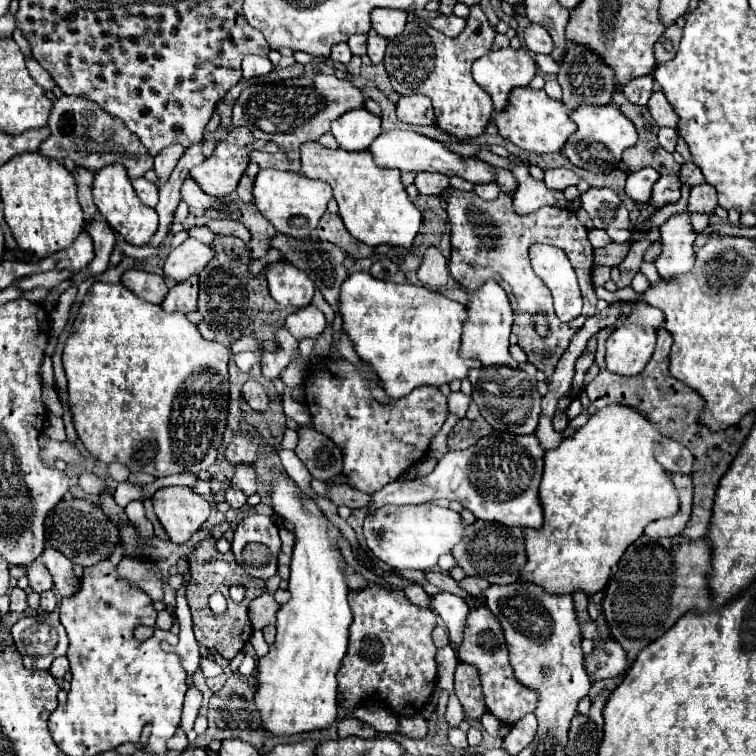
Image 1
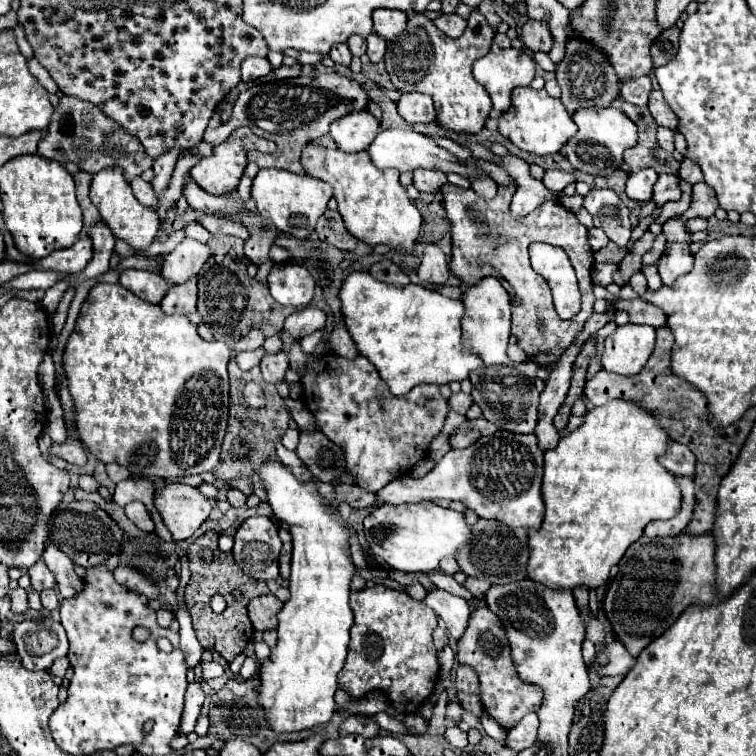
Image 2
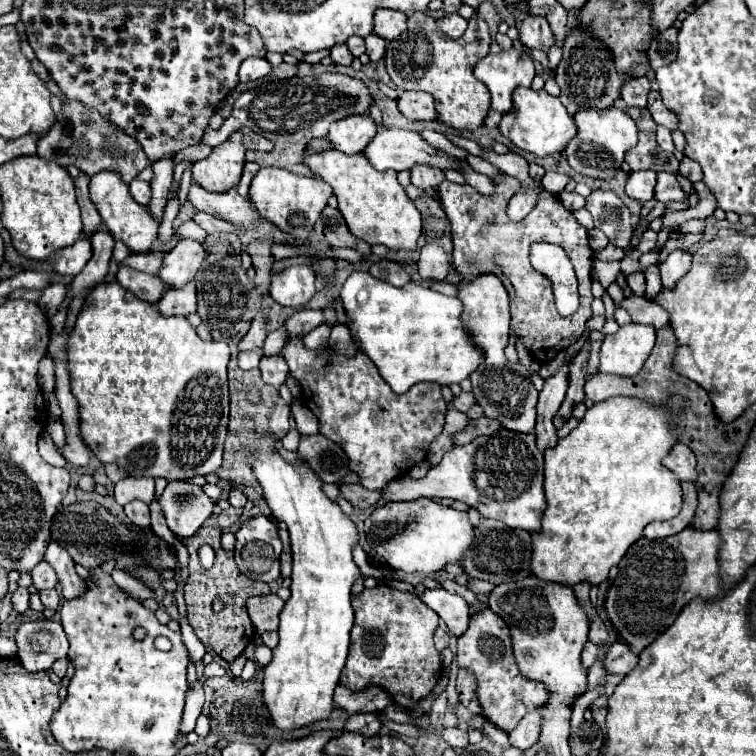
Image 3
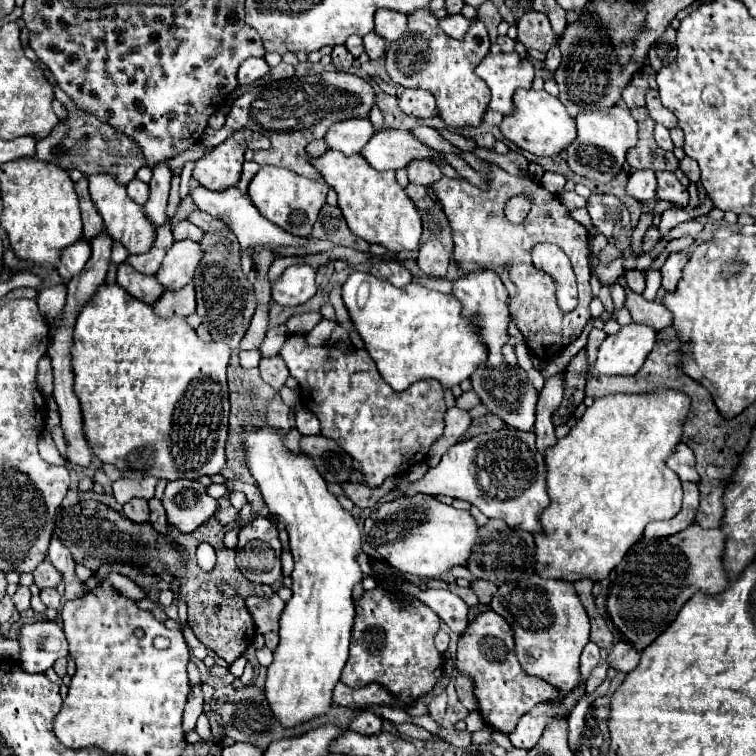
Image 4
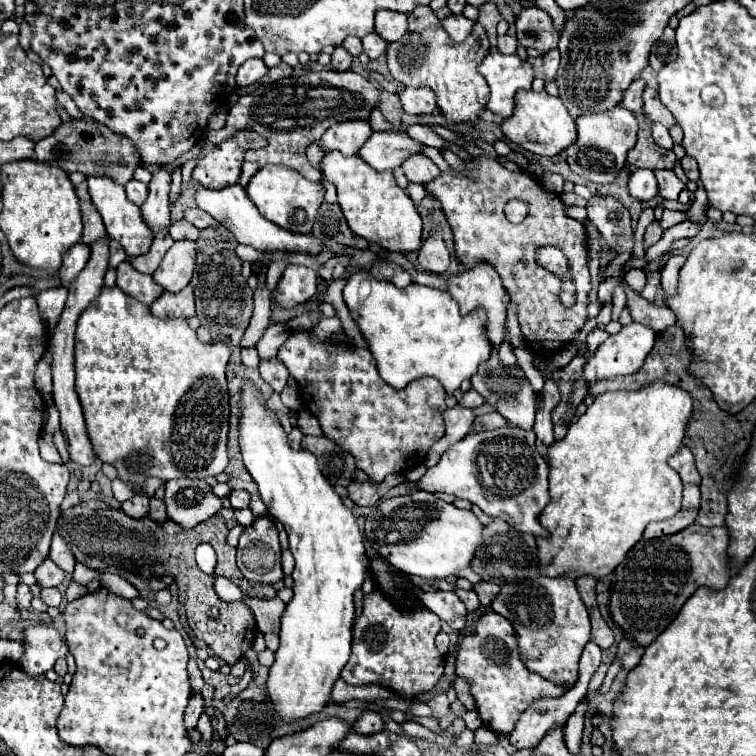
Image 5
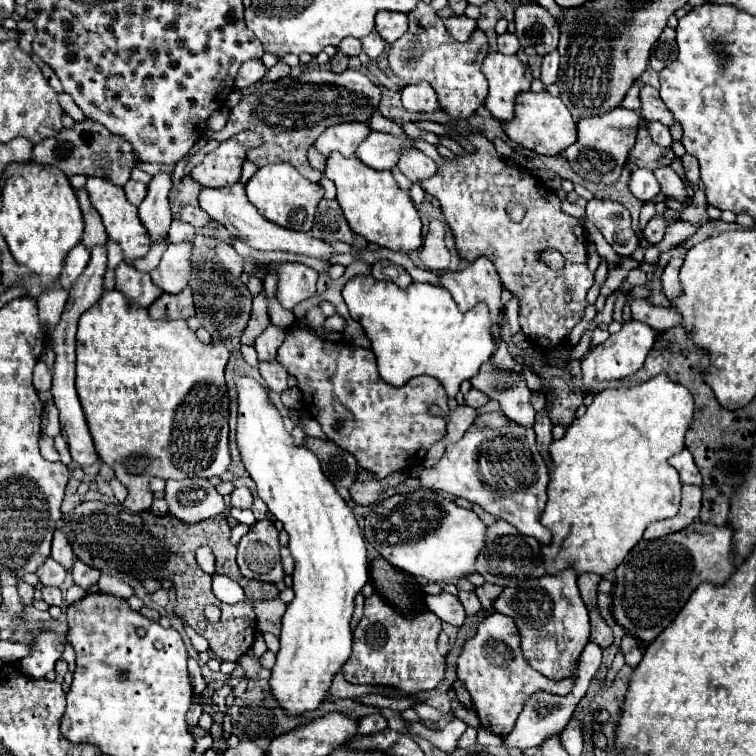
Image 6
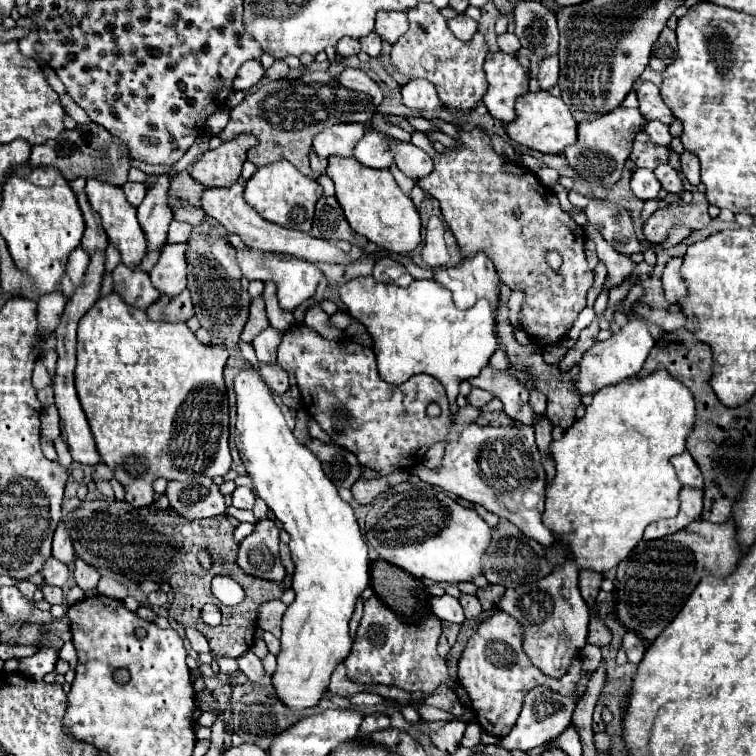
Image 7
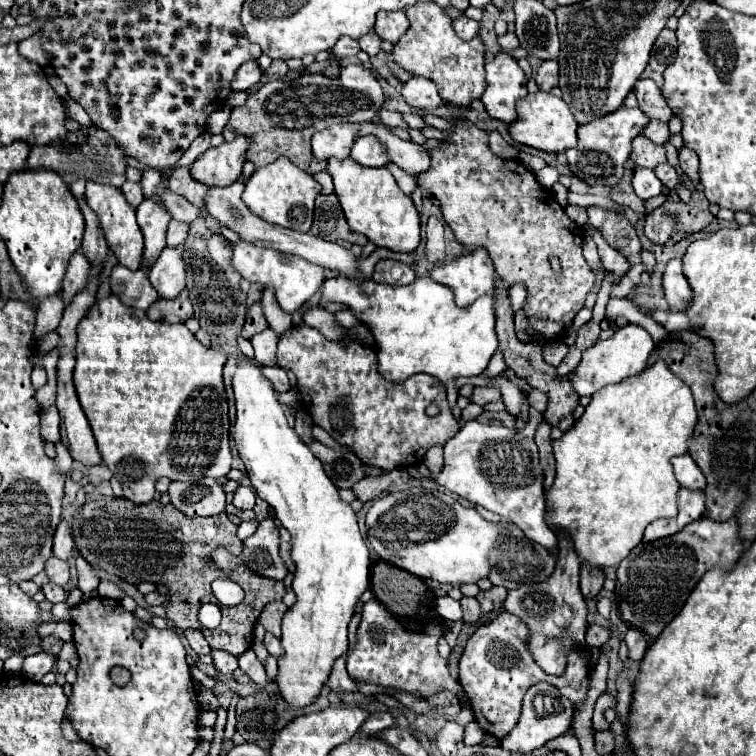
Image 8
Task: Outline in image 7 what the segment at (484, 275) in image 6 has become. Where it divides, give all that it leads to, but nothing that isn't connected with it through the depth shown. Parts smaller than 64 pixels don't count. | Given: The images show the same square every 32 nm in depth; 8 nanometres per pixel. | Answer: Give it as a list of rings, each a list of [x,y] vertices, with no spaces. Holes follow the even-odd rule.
[[[480,252],[474,258],[466,258],[456,268],[434,270],[436,282],[448,288],[460,310],[468,310],[476,300],[486,298],[492,310],[500,304],[500,278],[494,270],[492,260]]]

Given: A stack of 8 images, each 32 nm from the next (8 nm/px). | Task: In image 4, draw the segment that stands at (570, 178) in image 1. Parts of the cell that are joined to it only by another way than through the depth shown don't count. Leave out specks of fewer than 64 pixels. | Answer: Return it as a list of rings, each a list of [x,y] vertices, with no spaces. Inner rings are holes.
[[[546,172],[540,182],[542,182],[542,186],[544,186],[548,192],[552,192],[552,194],[558,196],[558,194],[564,190],[566,178],[564,178],[562,174],[556,174],[556,172]]]

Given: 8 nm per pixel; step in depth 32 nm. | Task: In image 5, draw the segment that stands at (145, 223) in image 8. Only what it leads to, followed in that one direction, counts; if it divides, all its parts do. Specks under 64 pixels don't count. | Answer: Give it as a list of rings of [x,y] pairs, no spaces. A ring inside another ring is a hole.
[[[160,168],[152,174],[152,180],[148,184],[150,194],[146,202],[140,206],[142,216],[150,230],[160,232],[170,226],[170,208],[168,208],[168,192],[170,192],[170,172]]]

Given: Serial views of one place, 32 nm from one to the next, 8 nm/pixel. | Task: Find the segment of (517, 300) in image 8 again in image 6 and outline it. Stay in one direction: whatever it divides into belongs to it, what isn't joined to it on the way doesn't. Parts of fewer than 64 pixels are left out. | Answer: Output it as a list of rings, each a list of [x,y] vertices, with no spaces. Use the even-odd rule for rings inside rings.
[[[512,298],[508,304],[506,304],[506,320],[508,320],[508,326],[510,326],[510,332],[512,336],[516,336],[520,332],[520,324],[518,324],[518,306],[516,306],[516,298]]]

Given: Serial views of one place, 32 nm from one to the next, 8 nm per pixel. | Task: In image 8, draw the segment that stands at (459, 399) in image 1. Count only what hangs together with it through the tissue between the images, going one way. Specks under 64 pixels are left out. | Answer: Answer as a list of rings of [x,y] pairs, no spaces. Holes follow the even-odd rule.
[[[474,388],[472,390],[472,396],[470,396],[470,402],[478,404],[478,406],[484,406],[492,400],[500,400],[500,394],[496,394],[496,388]]]

